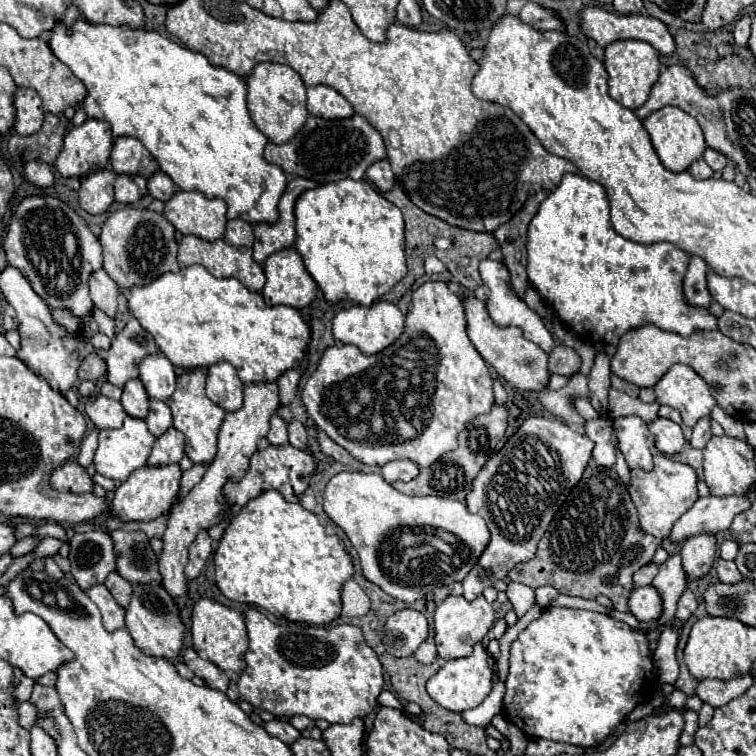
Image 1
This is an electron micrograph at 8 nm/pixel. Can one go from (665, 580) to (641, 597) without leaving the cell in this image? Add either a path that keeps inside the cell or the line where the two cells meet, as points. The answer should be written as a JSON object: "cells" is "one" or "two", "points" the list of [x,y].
{"cells":"two","points":[[651,585],[654,586],[656,590],[658,590],[663,600],[663,612],[659,619]]}

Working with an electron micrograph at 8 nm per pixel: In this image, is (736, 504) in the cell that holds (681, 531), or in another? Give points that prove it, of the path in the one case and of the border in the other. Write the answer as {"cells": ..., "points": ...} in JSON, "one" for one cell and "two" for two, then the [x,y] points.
{"cells":"one","points":[[709,515]]}

